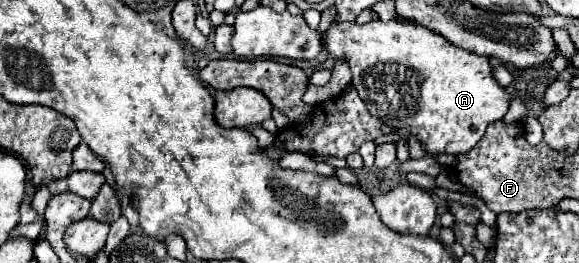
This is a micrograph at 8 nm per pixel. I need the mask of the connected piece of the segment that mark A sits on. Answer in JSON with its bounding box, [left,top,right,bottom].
[323,21,511,153]

